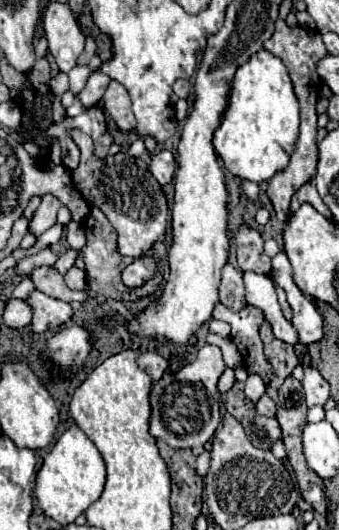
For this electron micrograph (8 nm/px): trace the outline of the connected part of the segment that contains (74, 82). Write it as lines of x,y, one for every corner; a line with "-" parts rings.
75,65
75,67
71,69
71,73
69,73
69,91
71,91
73,95
81,93
81,89
85,87
85,83
87,83
91,73
92,70
90,70
88,65

